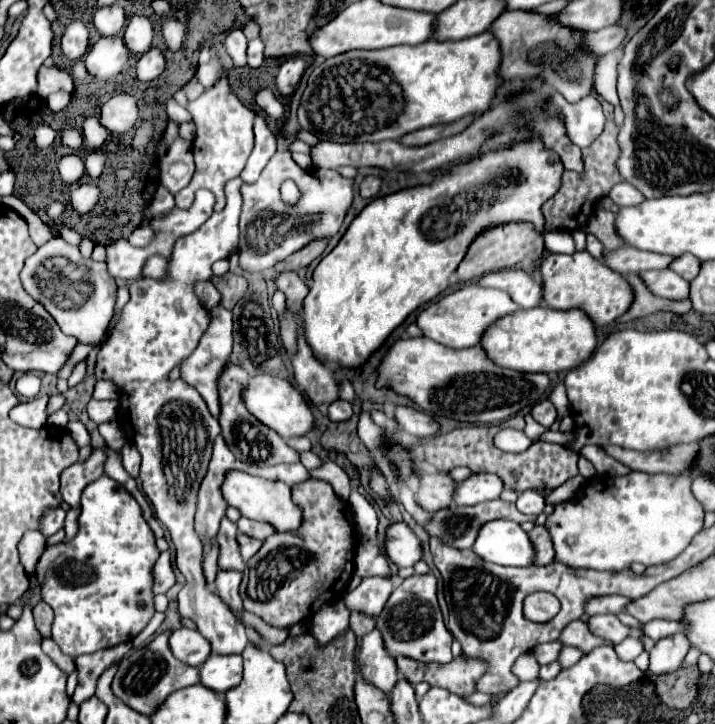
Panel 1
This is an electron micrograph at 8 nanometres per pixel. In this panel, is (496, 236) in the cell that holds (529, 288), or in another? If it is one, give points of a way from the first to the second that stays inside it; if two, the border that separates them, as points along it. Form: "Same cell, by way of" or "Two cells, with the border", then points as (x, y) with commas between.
Two cells, with the border (498, 271), (518, 267)

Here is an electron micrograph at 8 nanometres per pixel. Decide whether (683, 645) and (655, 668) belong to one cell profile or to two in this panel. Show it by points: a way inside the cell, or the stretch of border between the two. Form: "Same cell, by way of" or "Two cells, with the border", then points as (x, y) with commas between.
Same cell, by way of (671, 662)

